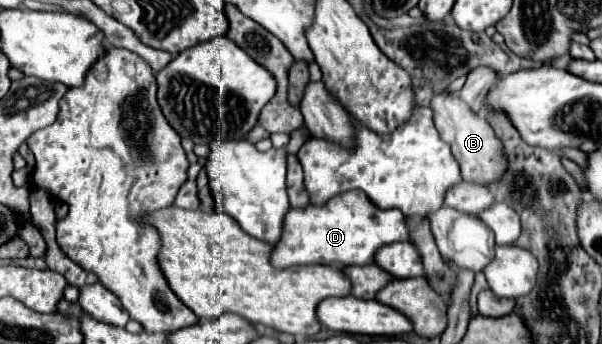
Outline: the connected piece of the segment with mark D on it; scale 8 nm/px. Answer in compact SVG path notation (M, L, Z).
M351 191L331 197L327 205L309 203L303 209L291 209L283 219L283 237L271 249L271 265L275 269L311 263L337 263L339 267L371 265L375 251L395 241L409 241L405 215L399 209L375 209L363 193Z

